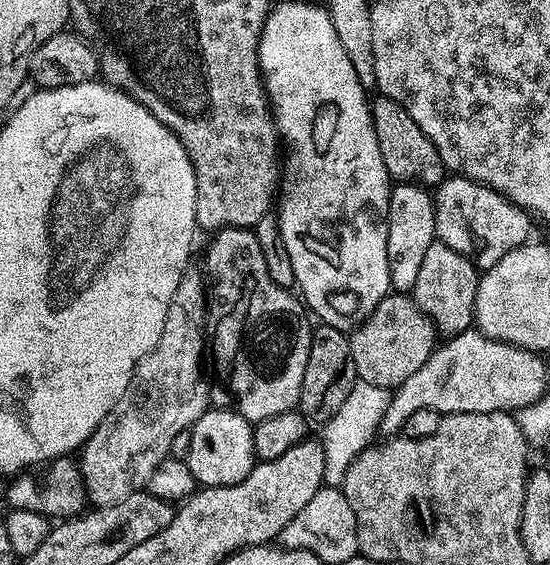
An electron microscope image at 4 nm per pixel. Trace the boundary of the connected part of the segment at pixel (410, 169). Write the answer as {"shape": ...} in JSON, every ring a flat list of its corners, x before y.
{"shape":[[377,96,377,99,375,97,372,99,371,109,375,136,379,140,379,152,383,152,383,164,390,179,397,184,416,182,418,186,426,188,440,186,447,177,443,160,433,141,423,132,423,128,419,128,419,124,415,124,415,120,407,116,407,108,403,108,403,104,395,100]]}

